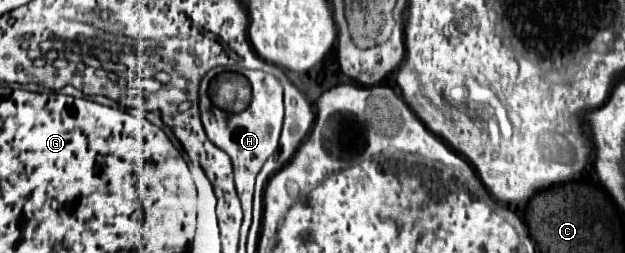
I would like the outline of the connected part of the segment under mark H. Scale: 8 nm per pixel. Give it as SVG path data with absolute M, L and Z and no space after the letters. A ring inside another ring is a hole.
M239 69L239 73L247 75L249 83L253 85L251 107L247 107L243 115L231 115L231 113L219 111L209 101L201 101L201 121L203 121L207 137L231 157L231 163L235 169L235 187L243 205L243 213L245 217L249 217L249 213L253 211L255 177L261 171L267 157L273 155L279 147L279 133L283 125L283 89L281 89L281 83L265 71Z

